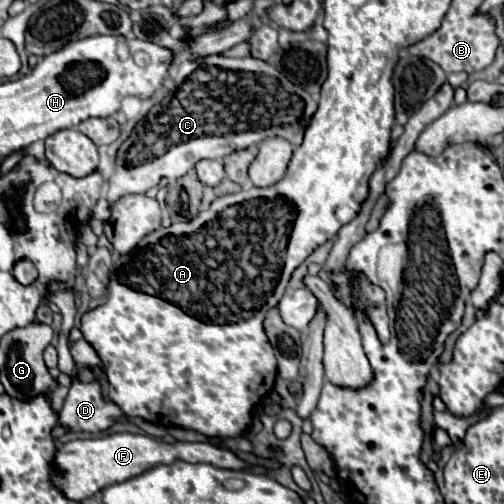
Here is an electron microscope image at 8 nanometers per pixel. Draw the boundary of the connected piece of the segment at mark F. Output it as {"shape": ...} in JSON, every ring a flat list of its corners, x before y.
{"shape":[[113,433,97,439,75,439,61,443,55,451,51,461,51,483,71,501,83,501,87,497,97,495,101,489,141,475,149,467,173,461,187,461,187,463,209,463,223,469,241,469,245,463,227,449,215,447,211,443,161,443,149,435,133,435,133,433]]}

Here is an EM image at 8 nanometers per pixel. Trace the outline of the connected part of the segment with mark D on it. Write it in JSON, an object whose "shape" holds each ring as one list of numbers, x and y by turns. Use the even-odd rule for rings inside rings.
{"shape":[[73,379,69,387,69,395,59,413,59,427,67,427,69,431,87,431,99,433,107,431,115,419,121,417,121,407,113,403,101,389,99,379,79,381]]}

